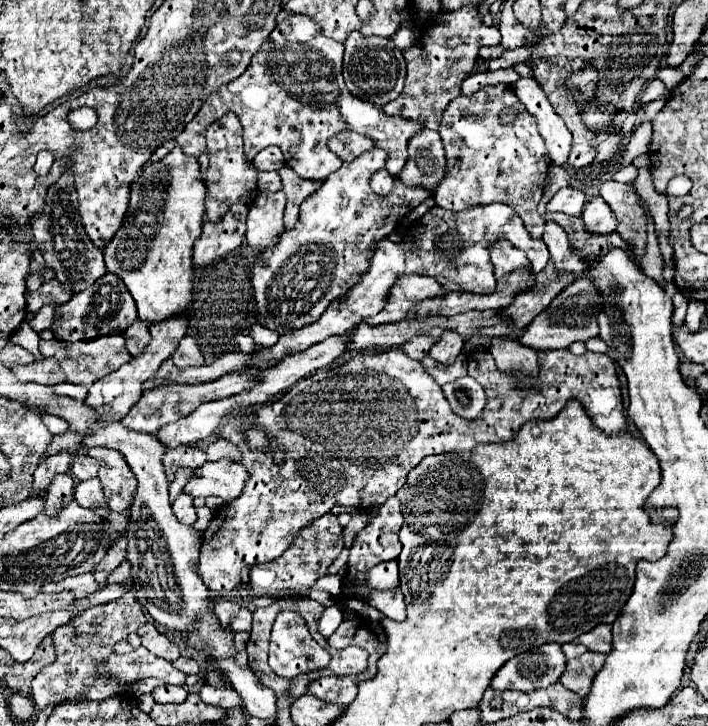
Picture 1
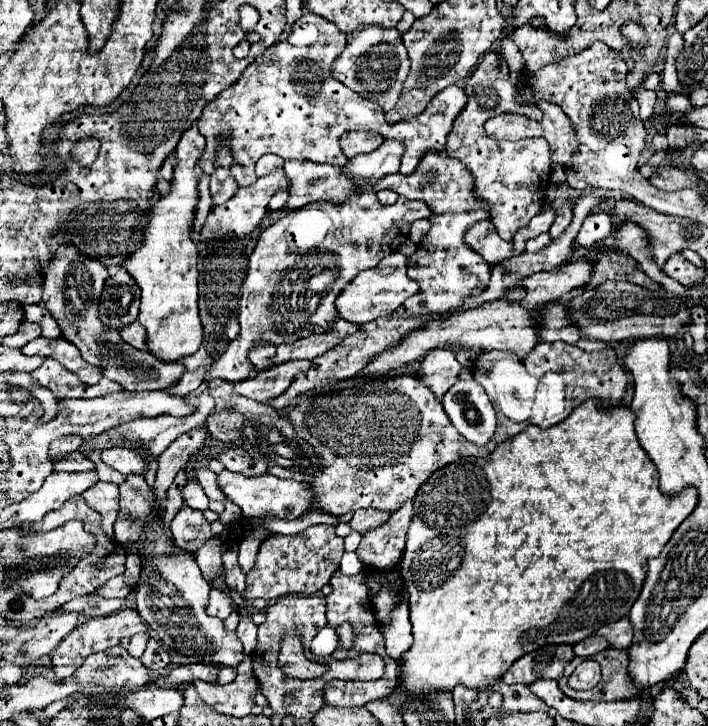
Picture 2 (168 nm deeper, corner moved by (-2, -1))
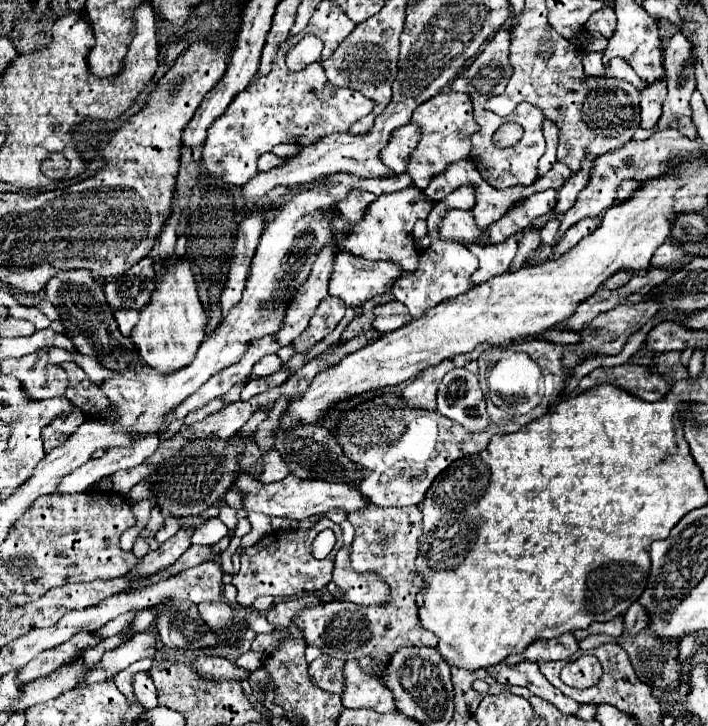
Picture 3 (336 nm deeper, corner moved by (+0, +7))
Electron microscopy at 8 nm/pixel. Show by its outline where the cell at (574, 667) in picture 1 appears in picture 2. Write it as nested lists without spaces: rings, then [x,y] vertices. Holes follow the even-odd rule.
[[[605,648],[601,654],[595,656],[595,660],[601,664],[603,678],[601,682],[587,692],[577,692],[569,688],[567,674],[559,680],[559,688],[565,696],[575,700],[625,700],[625,698],[637,698],[641,694],[639,688],[633,686],[631,678],[627,676],[627,652],[625,650],[613,650]]]

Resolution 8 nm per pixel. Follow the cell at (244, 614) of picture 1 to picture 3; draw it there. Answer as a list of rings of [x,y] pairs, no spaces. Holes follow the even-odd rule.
[[[217,600],[217,604],[213,604],[213,602],[199,604],[199,612],[211,630],[219,630],[225,624],[231,624],[231,620],[233,620],[233,610],[223,600]]]

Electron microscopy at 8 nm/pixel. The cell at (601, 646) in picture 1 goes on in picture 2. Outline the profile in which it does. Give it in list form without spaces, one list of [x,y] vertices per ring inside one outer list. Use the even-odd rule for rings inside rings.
[[[629,618],[617,620],[615,624],[607,624],[607,628],[599,628],[599,632],[595,632],[593,636],[599,636],[599,638],[609,640],[609,646],[611,648],[627,650],[631,646],[631,636],[633,636],[631,622],[629,622]]]

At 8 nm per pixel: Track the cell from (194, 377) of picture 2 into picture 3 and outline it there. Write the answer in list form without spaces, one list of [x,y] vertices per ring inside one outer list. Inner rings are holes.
[[[345,172],[325,176],[323,180],[315,180],[311,188],[301,190],[295,194],[273,218],[257,246],[257,252],[251,262],[251,270],[247,276],[247,284],[243,290],[241,302],[231,308],[227,318],[223,318],[221,326],[217,328],[215,334],[207,336],[203,344],[199,346],[199,352],[195,360],[173,372],[173,374],[159,374],[155,370],[145,370],[141,374],[137,372],[125,372],[125,374],[115,374],[113,378],[105,380],[101,384],[101,390],[107,394],[111,404],[117,404],[117,428],[121,432],[137,432],[141,440],[133,444],[131,448],[107,448],[105,456],[99,460],[87,460],[81,468],[73,470],[69,476],[65,476],[57,488],[57,494],[77,494],[85,492],[91,484],[97,480],[111,476],[119,470],[127,470],[133,466],[139,466],[145,462],[159,446],[159,432],[161,432],[161,420],[171,412],[171,408],[177,408],[189,394],[197,392],[201,384],[209,380],[209,376],[221,372],[221,368],[237,364],[241,356],[245,354],[245,348],[253,340],[261,340],[263,336],[269,336],[281,328],[281,320],[285,318],[285,308],[289,306],[289,300],[293,300],[293,292],[305,284],[309,276],[309,268],[313,266],[313,260],[317,258],[317,252],[329,244],[329,236],[333,236],[333,226],[329,224],[329,212],[339,214],[337,204],[347,198],[349,190],[365,190],[365,192],[375,192],[377,196],[387,194],[387,192],[397,192],[403,188],[413,186],[413,178],[403,172],[391,180],[387,178],[357,178],[349,176]]]

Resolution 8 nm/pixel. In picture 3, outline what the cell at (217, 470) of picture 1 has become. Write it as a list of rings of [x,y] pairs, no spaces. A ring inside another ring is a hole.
[[[239,474],[233,490],[245,494],[245,500],[243,500],[245,510],[255,510],[255,512],[261,512],[271,518],[283,516],[289,520],[303,520],[307,516],[323,514],[333,508],[339,508],[345,514],[369,508],[369,502],[365,500],[365,496],[361,496],[361,492],[357,492],[357,488],[353,488],[349,484],[341,484],[341,482],[329,484],[327,480],[301,480],[293,474],[289,474],[285,480],[275,482],[275,484],[263,484],[263,482],[253,480],[249,474]]]

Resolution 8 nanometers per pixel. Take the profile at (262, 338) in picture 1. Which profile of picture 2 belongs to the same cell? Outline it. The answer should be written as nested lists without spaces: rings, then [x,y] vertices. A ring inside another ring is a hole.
[[[259,342],[259,344],[255,344],[255,348],[251,348],[251,352],[249,352],[249,360],[259,368],[259,370],[263,370],[263,368],[269,368],[271,366],[271,356],[275,354],[275,346],[273,344],[263,344],[263,342]]]

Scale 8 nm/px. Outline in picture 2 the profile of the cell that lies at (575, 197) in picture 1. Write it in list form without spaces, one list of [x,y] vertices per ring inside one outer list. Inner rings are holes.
[[[549,208],[547,212],[539,212],[527,228],[521,228],[515,238],[513,238],[513,246],[515,246],[515,254],[521,254],[525,248],[525,240],[529,238],[537,238],[543,232],[549,232],[551,224],[555,222],[555,208]]]

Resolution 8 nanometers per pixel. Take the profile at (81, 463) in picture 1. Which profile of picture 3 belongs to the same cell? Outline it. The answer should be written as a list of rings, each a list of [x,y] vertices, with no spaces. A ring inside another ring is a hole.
[[[45,426],[45,432],[41,432],[41,438],[43,438],[43,444],[45,444],[45,452],[49,452],[49,450],[61,446],[61,444],[67,440],[65,434],[53,430],[51,426]]]

